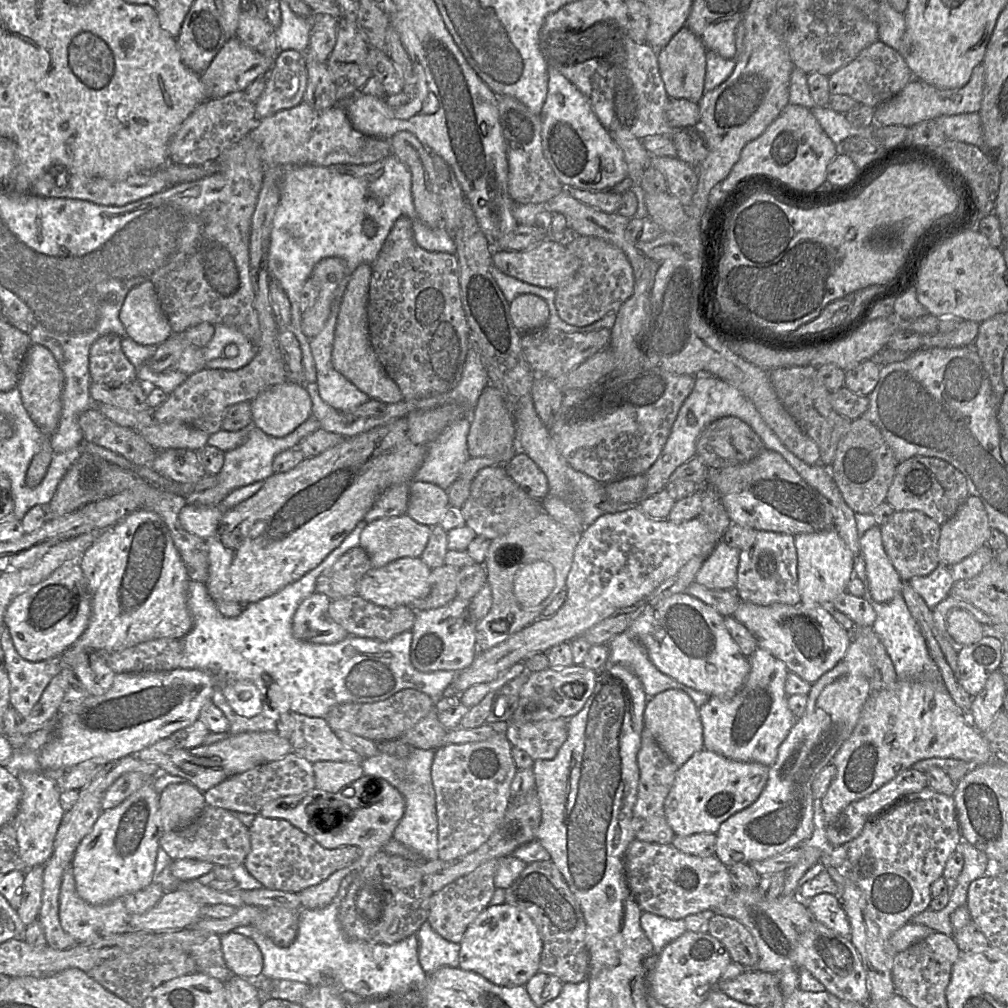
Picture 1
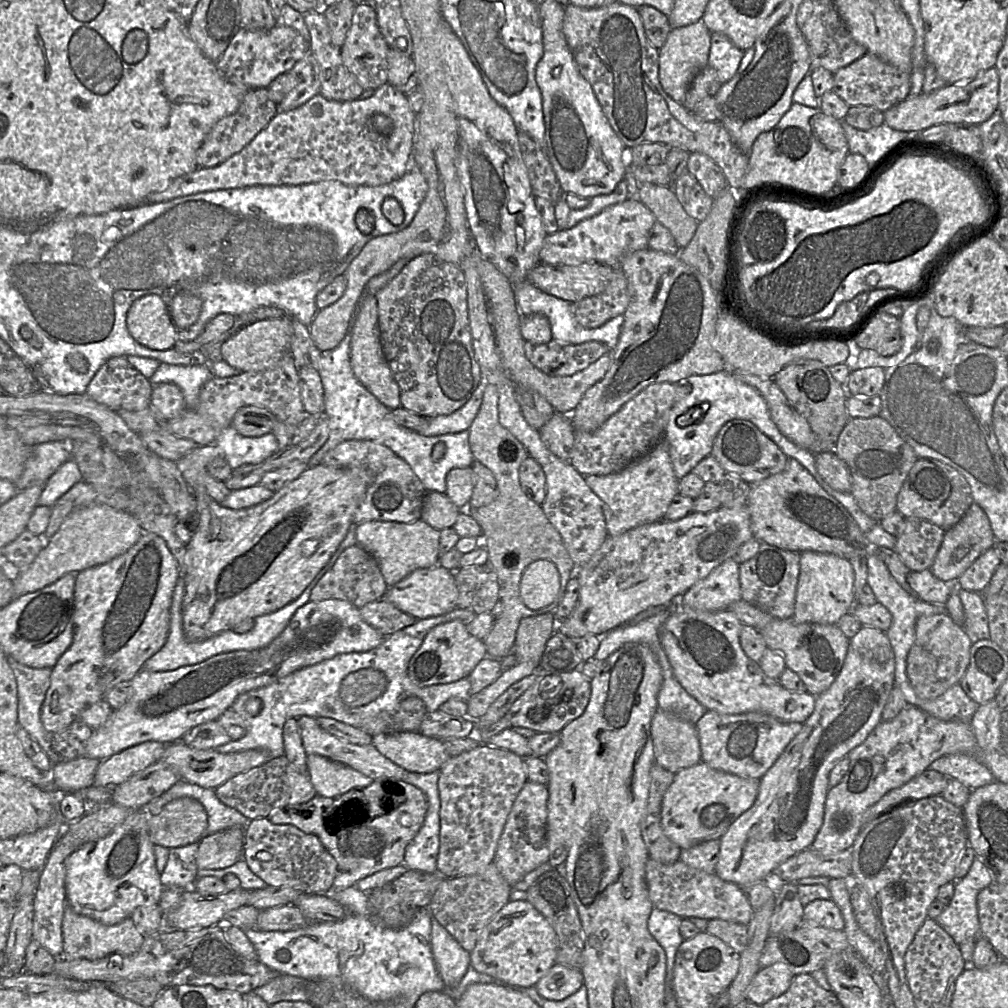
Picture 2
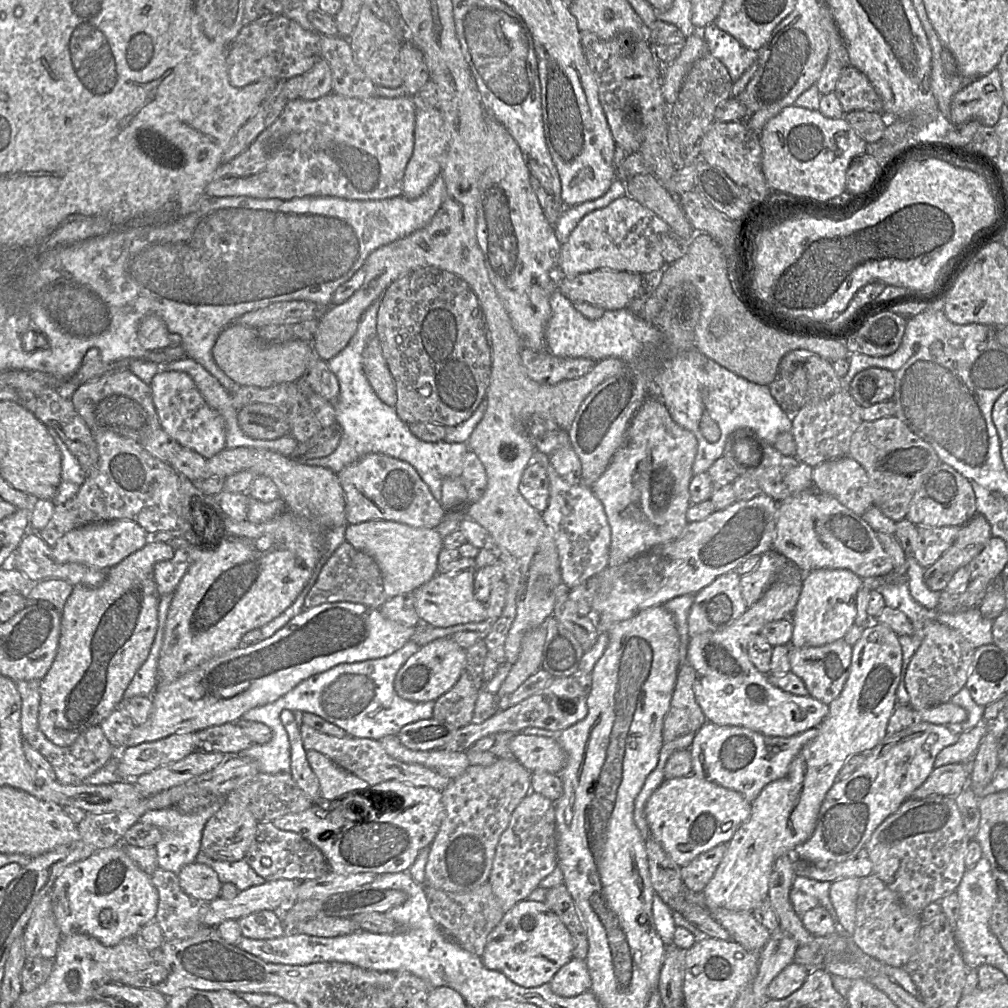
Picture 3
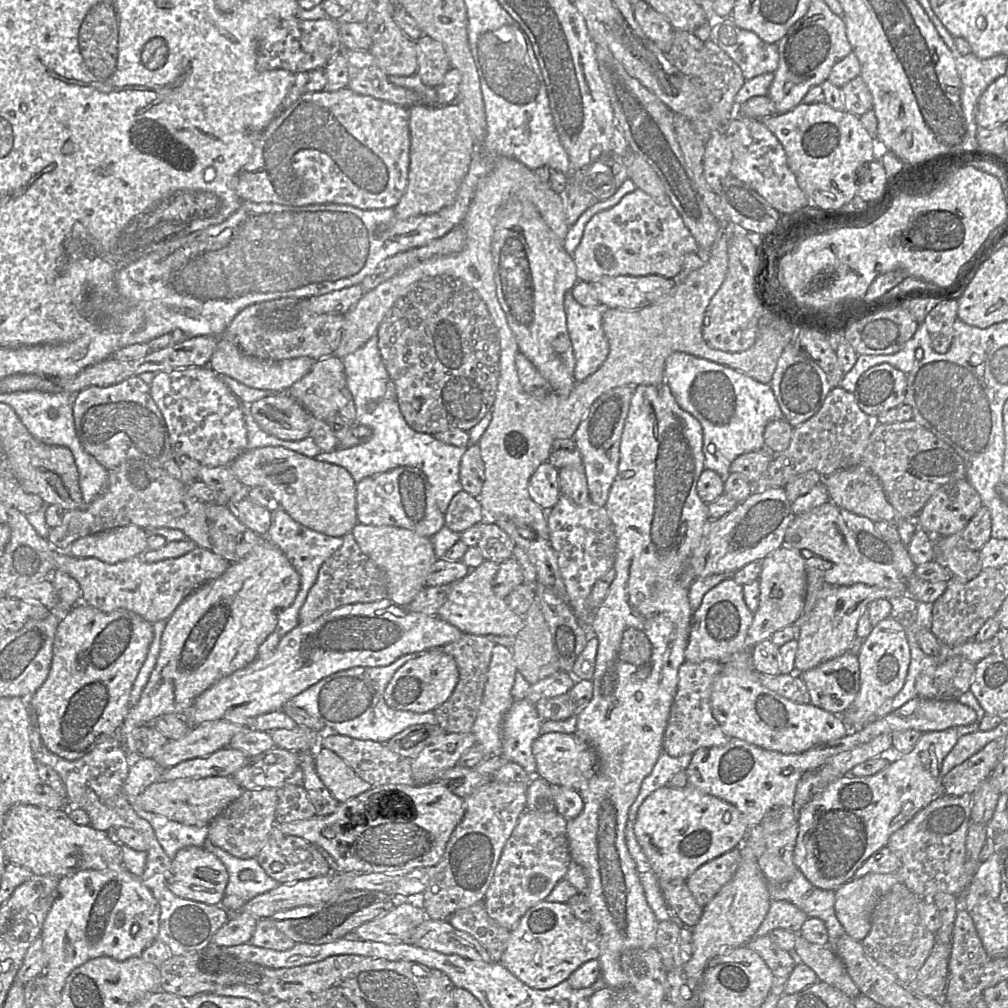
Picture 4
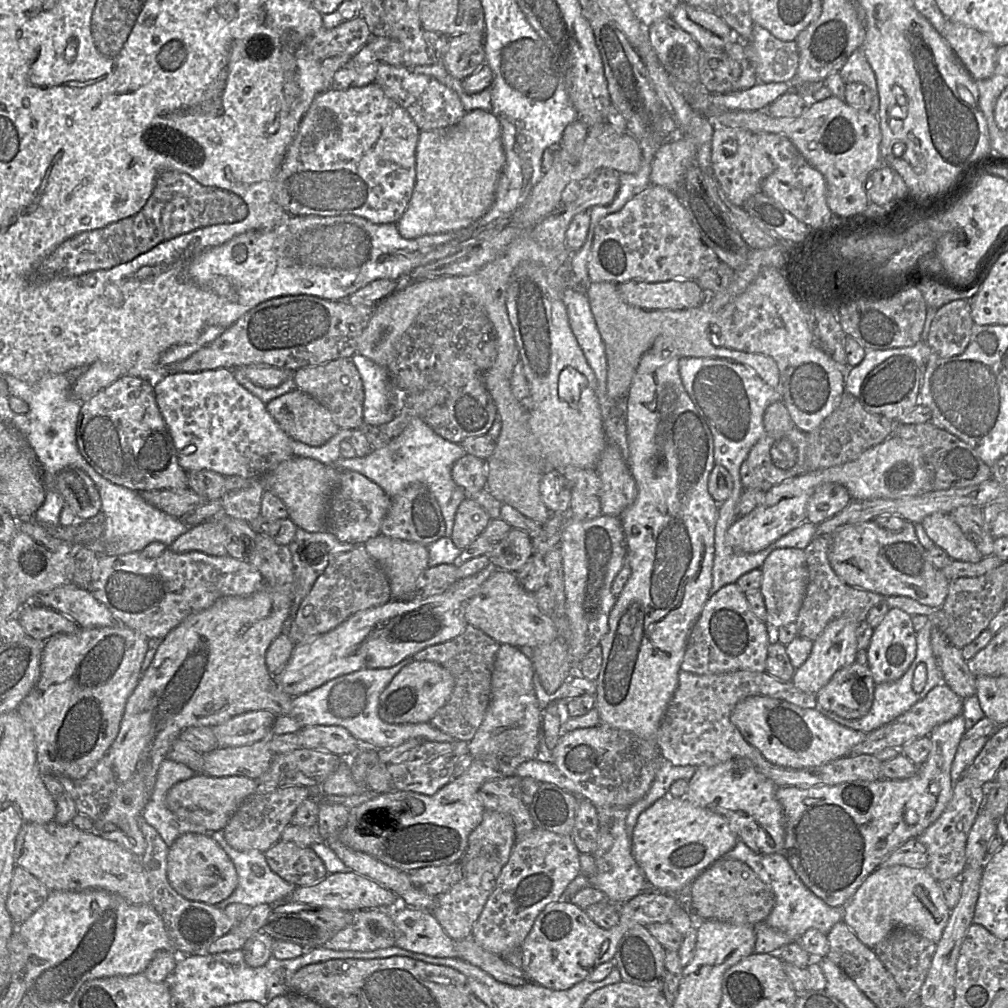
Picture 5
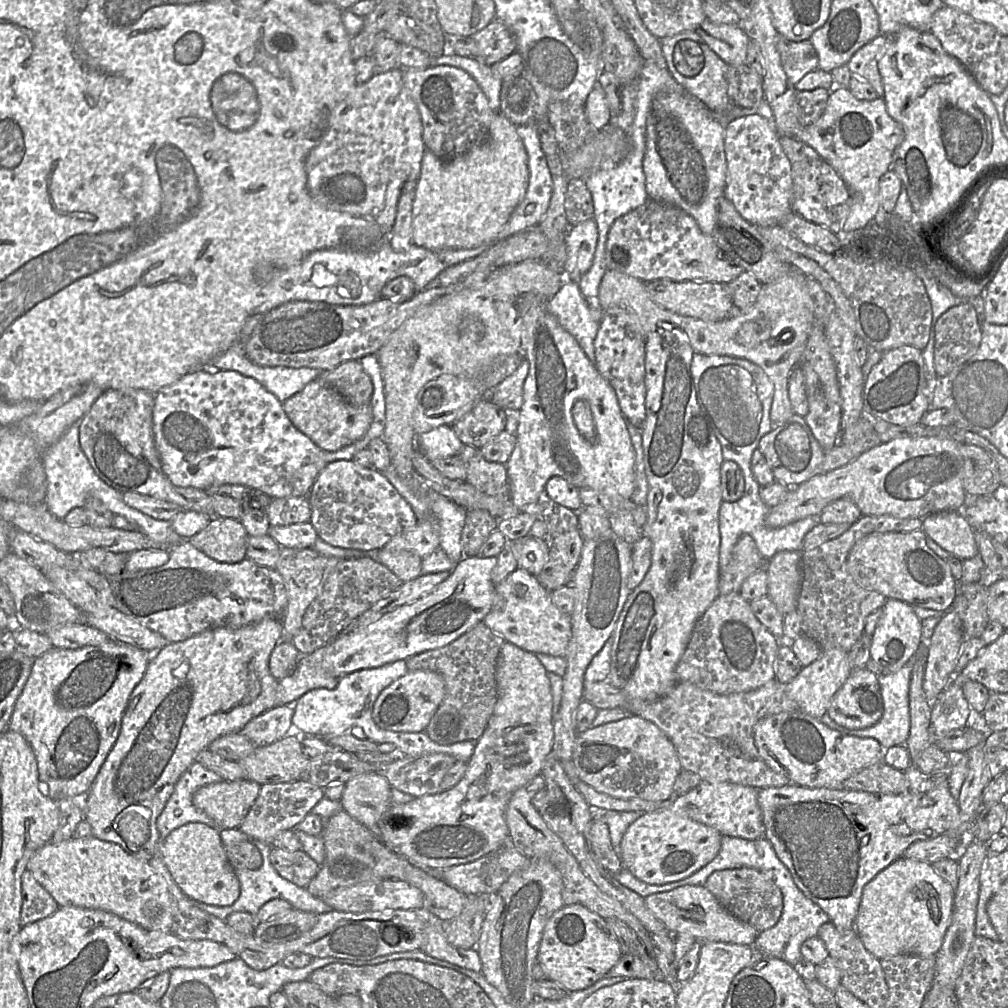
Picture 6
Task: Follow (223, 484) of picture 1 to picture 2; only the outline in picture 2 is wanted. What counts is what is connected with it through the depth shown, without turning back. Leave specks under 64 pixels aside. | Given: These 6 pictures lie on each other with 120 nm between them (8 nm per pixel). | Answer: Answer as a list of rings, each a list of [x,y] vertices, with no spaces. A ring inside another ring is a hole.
[[[233,426],[225,428],[215,445],[228,465],[234,470],[243,464],[258,464],[282,449],[272,433],[259,437],[245,437]]]

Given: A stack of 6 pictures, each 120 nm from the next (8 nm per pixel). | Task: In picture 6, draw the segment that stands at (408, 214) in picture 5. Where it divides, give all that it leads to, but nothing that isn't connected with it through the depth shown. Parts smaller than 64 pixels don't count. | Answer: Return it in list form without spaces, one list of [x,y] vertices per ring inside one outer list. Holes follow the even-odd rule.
[[[497,113],[493,118],[486,139],[450,161],[443,161],[425,150],[412,206],[413,245],[438,251],[471,249],[494,242],[501,228],[525,197],[528,182],[528,155],[523,141],[516,126],[502,113]]]

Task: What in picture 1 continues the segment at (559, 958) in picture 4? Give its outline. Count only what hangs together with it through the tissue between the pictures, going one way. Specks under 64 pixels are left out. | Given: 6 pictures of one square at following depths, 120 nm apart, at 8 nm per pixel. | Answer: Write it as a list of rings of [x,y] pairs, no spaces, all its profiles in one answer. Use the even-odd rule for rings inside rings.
[[[506,903],[489,905],[468,926],[459,945],[459,967],[477,973],[495,985],[502,987],[525,986],[539,973],[542,940],[531,918],[515,906]]]

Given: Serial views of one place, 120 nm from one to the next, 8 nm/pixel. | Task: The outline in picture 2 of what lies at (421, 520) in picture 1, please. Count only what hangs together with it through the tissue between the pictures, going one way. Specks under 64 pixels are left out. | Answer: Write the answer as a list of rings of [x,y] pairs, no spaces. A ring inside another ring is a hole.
[[[427,491],[423,500],[421,520],[441,531],[454,526],[460,511],[446,494]]]

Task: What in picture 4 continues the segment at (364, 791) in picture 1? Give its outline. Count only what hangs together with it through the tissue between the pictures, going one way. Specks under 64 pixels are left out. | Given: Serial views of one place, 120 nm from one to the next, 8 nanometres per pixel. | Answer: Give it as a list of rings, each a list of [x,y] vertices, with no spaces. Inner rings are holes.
[[[433,782],[424,785],[382,785],[376,786],[368,791],[361,793],[358,796],[352,797],[346,802],[339,802],[337,810],[328,816],[314,815],[309,819],[297,820],[287,823],[277,824],[283,834],[293,835],[305,839],[317,848],[323,848],[326,850],[335,860],[338,871],[332,872],[362,872],[362,873],[388,873],[388,872],[400,872],[407,869],[413,869],[418,867],[433,867],[441,860],[446,845],[456,828],[460,823],[465,813],[465,801],[463,798],[457,796],[450,791],[446,786],[439,782]]]

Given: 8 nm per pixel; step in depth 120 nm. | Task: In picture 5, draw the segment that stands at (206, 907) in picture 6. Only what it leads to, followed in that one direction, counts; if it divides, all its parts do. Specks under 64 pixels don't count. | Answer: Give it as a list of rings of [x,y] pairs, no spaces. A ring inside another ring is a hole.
[[[222,830],[209,831],[208,834],[213,838],[220,847],[227,853],[234,864],[238,876],[238,883],[234,892],[225,900],[215,904],[217,908],[224,910],[224,908],[232,903],[241,903],[250,906],[251,908],[259,904],[270,904],[274,906],[274,911],[282,908],[290,908],[288,898],[294,891],[296,886],[283,880],[280,876],[274,873],[266,862],[264,853],[259,850],[250,850],[246,852],[238,851],[231,847],[225,840]],[[252,866],[259,866],[262,868],[262,874],[256,875]]]

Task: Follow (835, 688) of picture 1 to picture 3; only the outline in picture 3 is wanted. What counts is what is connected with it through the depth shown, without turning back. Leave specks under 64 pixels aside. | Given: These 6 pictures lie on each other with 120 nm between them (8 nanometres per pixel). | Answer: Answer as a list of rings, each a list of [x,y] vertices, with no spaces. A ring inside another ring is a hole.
[[[871,622],[860,639],[852,646],[849,677],[840,695],[829,705],[829,712],[818,726],[818,735],[807,742],[790,764],[785,777],[768,783],[751,802],[749,818],[736,830],[713,877],[704,888],[706,909],[752,912],[768,899],[769,878],[774,862],[786,853],[794,855],[794,848],[813,833],[821,803],[829,788],[837,781],[837,774],[845,760],[854,754],[868,753],[880,745],[887,735],[887,724],[896,705],[896,691],[902,670],[902,648],[898,635],[888,626]]]

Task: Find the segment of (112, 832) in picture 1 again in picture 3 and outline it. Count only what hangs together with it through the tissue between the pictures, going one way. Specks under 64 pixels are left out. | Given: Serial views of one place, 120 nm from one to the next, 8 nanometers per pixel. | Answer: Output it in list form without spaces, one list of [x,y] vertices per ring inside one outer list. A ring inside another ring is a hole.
[[[122,845],[98,850],[88,858],[69,865],[52,888],[53,914],[62,937],[77,933],[87,934],[107,947],[135,937],[143,926],[155,920],[158,903],[159,895],[151,877],[129,858]]]

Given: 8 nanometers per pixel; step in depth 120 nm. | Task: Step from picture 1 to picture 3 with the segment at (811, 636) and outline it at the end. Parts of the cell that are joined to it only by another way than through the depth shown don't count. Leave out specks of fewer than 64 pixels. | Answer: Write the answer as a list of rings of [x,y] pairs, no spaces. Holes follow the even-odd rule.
[[[844,638],[819,647],[796,648],[790,645],[788,658],[791,672],[803,681],[809,695],[828,706],[840,695],[849,677],[852,647]]]

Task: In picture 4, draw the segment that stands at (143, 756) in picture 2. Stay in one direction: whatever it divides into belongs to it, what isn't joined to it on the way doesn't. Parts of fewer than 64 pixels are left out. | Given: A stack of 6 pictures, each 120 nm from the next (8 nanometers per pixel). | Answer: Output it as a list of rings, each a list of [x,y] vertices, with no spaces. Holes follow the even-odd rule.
[[[225,719],[193,726],[182,738],[168,740],[152,758],[167,769],[186,760],[209,755],[228,747],[232,737],[246,726]]]

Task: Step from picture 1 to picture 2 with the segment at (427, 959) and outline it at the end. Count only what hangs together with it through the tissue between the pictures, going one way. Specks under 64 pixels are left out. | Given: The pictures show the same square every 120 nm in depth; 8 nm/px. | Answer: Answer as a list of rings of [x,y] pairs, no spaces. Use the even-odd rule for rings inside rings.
[[[435,918],[431,921],[430,942],[434,963],[445,987],[455,986],[470,966],[469,953]]]

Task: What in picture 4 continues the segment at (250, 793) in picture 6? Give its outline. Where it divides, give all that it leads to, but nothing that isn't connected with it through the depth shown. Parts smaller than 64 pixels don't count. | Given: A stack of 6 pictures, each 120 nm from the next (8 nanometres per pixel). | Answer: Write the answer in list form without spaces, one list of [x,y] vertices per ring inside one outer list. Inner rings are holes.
[[[232,776],[207,777],[199,779],[177,779],[173,781],[159,781],[149,785],[141,794],[133,798],[128,796],[133,806],[163,815],[169,820],[189,826],[203,827],[220,814],[226,806],[236,800],[245,791]]]

